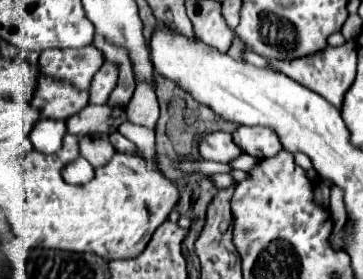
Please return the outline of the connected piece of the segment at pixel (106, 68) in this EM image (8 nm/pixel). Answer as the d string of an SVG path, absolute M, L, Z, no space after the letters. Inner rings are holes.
M106 61L100 71L94 75L92 85L90 85L90 103L102 105L108 101L108 93L114 89L118 81L118 67L110 61Z

